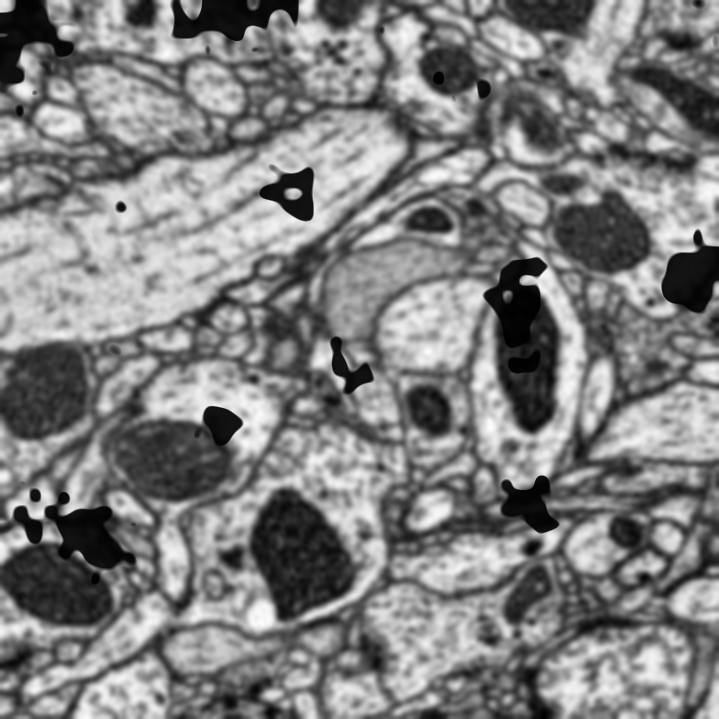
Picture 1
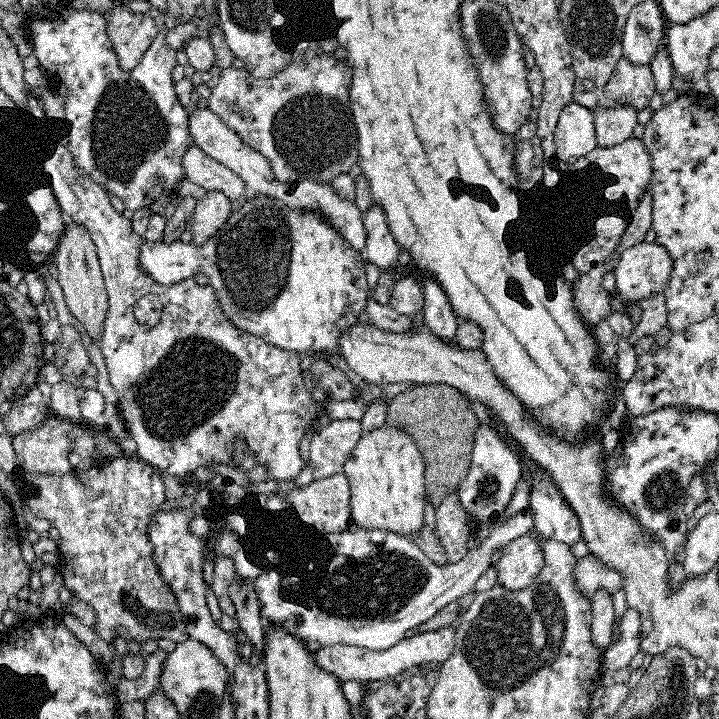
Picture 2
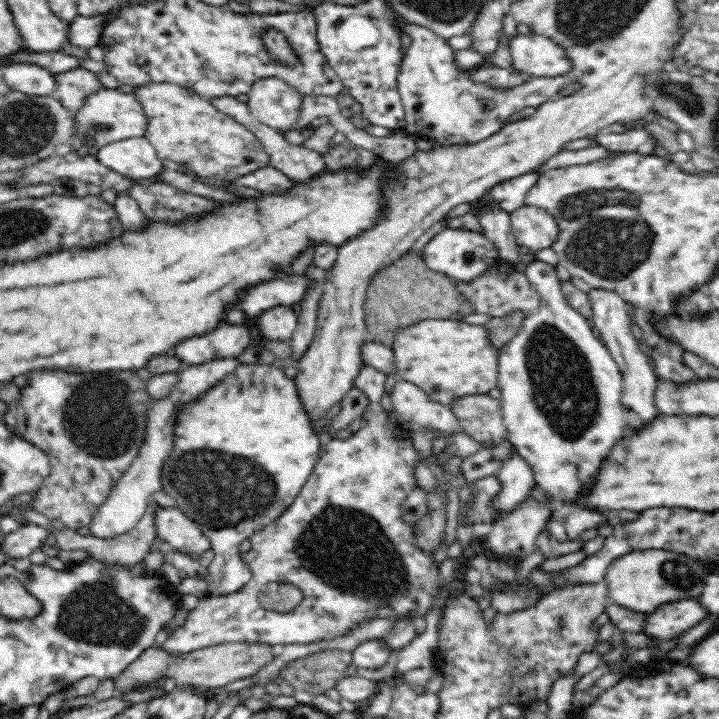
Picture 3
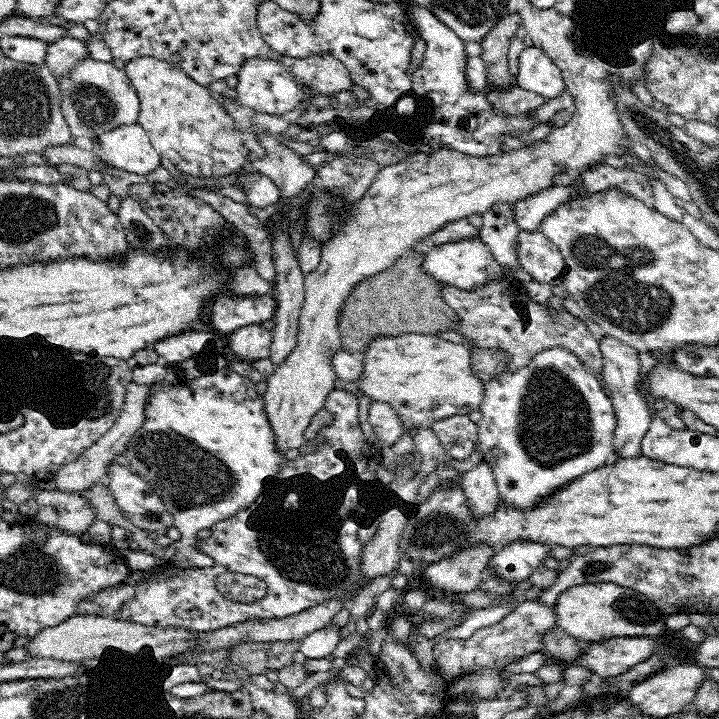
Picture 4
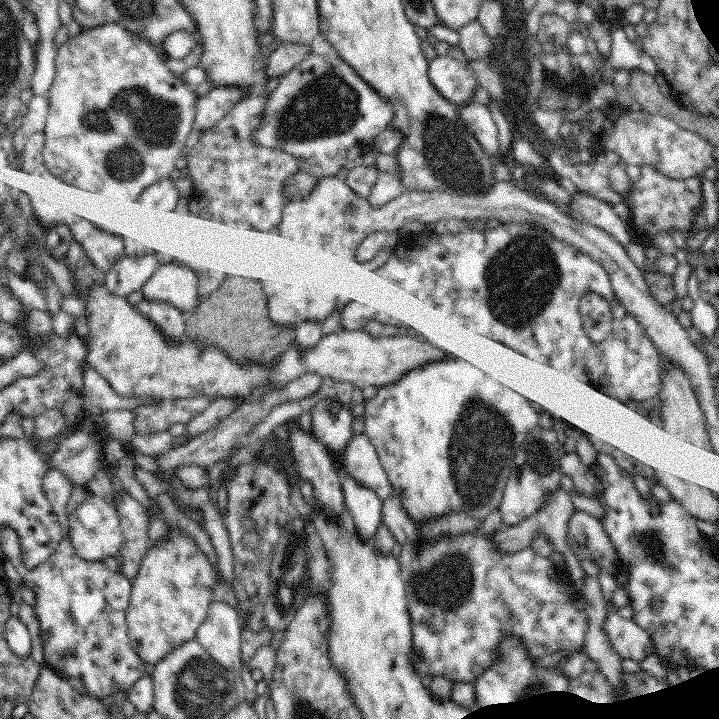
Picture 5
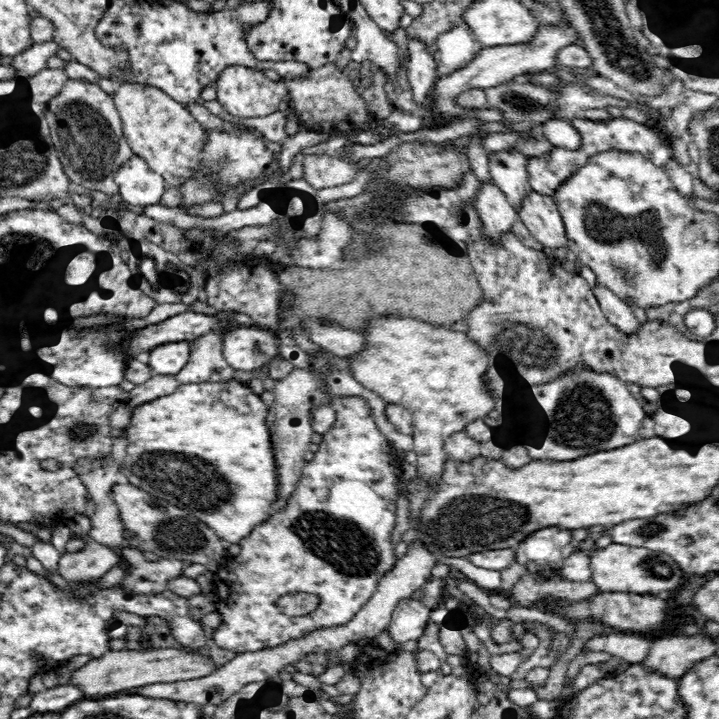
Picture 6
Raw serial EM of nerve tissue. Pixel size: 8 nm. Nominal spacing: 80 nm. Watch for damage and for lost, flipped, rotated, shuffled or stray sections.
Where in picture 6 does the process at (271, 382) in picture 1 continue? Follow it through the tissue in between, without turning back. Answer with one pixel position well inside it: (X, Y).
(204, 451)

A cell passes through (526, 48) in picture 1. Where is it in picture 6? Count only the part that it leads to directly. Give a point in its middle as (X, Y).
(500, 21)

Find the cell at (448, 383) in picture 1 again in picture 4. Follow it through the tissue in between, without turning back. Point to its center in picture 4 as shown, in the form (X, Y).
(459, 436)

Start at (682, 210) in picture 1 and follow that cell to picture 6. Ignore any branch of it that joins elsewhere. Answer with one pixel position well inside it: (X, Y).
(623, 220)

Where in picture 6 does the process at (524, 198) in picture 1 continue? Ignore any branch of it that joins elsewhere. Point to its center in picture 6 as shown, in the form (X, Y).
(542, 218)

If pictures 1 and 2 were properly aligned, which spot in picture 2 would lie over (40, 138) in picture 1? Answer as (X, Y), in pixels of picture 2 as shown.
(560, 107)

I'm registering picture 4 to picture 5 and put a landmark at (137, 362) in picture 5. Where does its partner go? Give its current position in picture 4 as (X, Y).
(412, 192)

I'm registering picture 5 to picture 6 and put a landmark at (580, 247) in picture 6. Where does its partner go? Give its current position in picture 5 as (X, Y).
(159, 170)

